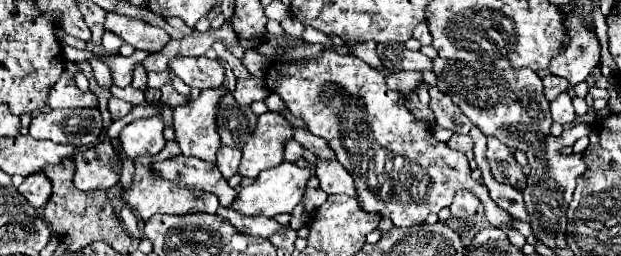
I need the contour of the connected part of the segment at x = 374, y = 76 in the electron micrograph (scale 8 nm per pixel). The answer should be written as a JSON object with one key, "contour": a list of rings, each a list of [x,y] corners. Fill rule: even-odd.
{"contour":[[[326,52],[318,60],[302,60],[294,64],[290,62],[270,64],[264,80],[268,88],[284,100],[290,114],[304,120],[306,130],[310,134],[320,136],[328,142],[330,150],[352,174],[356,192],[358,192],[356,200],[362,210],[386,216],[398,228],[408,228],[408,226],[422,224],[428,214],[440,212],[442,208],[450,206],[454,192],[468,190],[484,204],[486,218],[490,220],[492,226],[500,226],[502,222],[508,222],[512,226],[512,216],[492,202],[486,186],[472,180],[466,156],[460,152],[448,150],[444,142],[438,142],[432,136],[428,126],[416,120],[416,116],[406,108],[404,96],[386,86],[384,72],[368,66],[356,56],[348,56],[348,54],[340,56],[338,52]]]}

